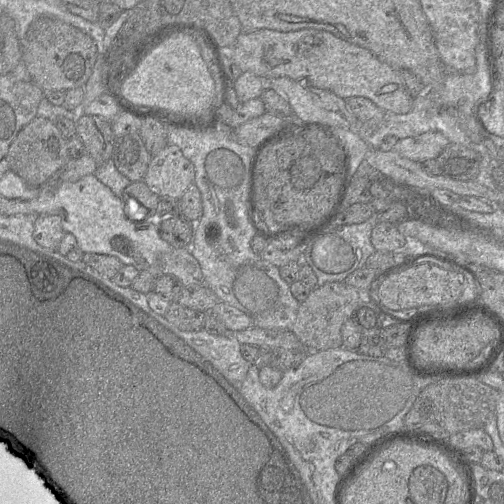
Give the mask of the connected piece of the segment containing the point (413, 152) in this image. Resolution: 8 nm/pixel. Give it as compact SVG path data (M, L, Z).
M425 132L398 140L393 149L402 156L421 163L428 159L436 159L448 143L448 138L441 132Z

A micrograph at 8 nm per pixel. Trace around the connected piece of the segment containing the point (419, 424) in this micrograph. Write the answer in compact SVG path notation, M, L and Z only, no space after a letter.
M476 376L443 378L427 386L418 395L412 408L404 418L400 433L411 436L428 436L449 442L449 437L455 433L480 428L483 429L489 414L495 413L499 391L480 382Z

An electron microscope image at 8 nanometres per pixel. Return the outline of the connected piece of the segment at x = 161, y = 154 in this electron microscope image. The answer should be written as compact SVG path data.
M173 144L151 156L143 181L159 196L179 200L194 183L190 160Z

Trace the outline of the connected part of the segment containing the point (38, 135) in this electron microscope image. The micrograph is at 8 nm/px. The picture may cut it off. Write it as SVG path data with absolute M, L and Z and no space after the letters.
M36 116L15 137L4 159L8 162L9 168L29 186L41 187L56 179L70 161L71 156L67 139L63 137L54 122Z

